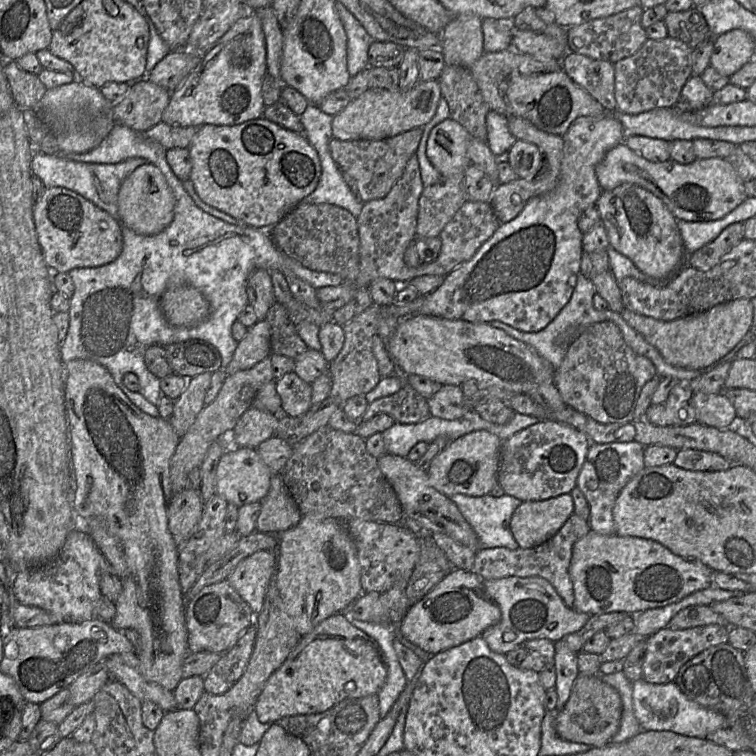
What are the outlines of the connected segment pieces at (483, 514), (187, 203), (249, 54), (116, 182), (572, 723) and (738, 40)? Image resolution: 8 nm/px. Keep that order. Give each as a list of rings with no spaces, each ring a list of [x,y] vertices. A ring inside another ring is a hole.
[[[455,494],[449,498],[475,531],[480,548],[519,548],[511,532],[510,521],[521,500],[508,494],[501,497]]]
[[[166,167],[162,173],[174,198],[174,218],[162,232],[152,236],[136,234],[122,225],[123,249],[119,257],[104,266],[75,268],[69,272],[75,291],[70,299],[69,329],[60,345],[61,359],[67,363],[74,359],[91,360],[104,366],[113,376],[118,387],[128,396],[131,391],[124,384],[124,375],[135,373],[139,378],[139,392],[155,406],[162,397],[160,379],[145,363],[145,352],[152,345],[167,346],[193,339],[213,344],[221,355],[221,368],[231,362],[239,341],[232,335],[232,326],[238,321],[240,313],[248,305],[247,282],[252,272],[257,269],[282,272],[289,284],[293,296],[310,307],[319,307],[316,289],[324,286],[340,286],[344,279],[337,274],[320,272],[303,266],[299,261],[281,251],[271,232],[261,231],[250,226],[237,226],[220,220],[200,209],[186,191],[183,182]],[[186,283],[199,290],[210,305],[210,314],[203,322],[194,327],[175,327],[164,318],[160,309],[162,294],[171,284]]]
[[[254,11],[239,19],[205,53],[199,66],[172,92],[162,122],[172,126],[231,126],[263,116],[262,86],[268,75],[267,49],[261,20]]]
[[[37,151],[31,160],[31,170],[33,176],[38,177],[46,188],[61,187],[76,192],[109,213],[114,219],[120,220],[118,208],[120,188],[132,172],[147,163],[147,160],[141,158],[132,158],[117,164],[83,163]]]
[[[579,674],[571,694],[554,720],[557,735],[566,741],[602,747],[612,742],[618,732],[622,715],[622,701],[618,691],[602,680],[601,675]]]
[[[742,29],[729,30],[714,38],[710,66],[721,75],[731,77],[754,59],[754,51],[755,40],[750,33]]]

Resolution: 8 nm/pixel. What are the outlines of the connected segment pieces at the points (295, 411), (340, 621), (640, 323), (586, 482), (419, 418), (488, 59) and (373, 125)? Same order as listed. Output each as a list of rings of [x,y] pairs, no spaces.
[[[294,371],[276,383],[281,398],[282,414],[300,416],[311,408],[312,384],[302,380]]]
[[[336,613],[301,638],[281,667],[267,680],[255,711],[264,724],[274,724],[287,716],[323,713],[345,699],[377,695],[385,684],[387,672],[385,656],[376,641],[353,626],[344,614]]]
[[[740,298],[721,303],[706,311],[672,321],[662,321],[628,309],[622,318],[652,345],[666,363],[683,369],[707,367],[732,352],[753,325],[754,305],[751,299]]]
[[[637,442],[590,444],[577,477],[576,487],[581,490],[588,503],[588,525],[593,532],[601,535],[615,534],[614,504],[623,487],[645,467],[644,448]]]
[[[409,384],[395,394],[373,401],[358,422],[368,421],[379,413],[386,413],[402,424],[422,422],[431,416],[428,399]]]
[[[511,47],[499,52],[484,52],[469,68],[490,111],[523,118],[547,133],[563,136],[577,118],[608,113],[566,74],[561,60],[552,57],[519,53]]]
[[[438,79],[419,80],[411,89],[402,91],[370,88],[349,104],[332,121],[333,137],[339,140],[381,140],[416,127],[423,127],[435,115],[441,98]]]

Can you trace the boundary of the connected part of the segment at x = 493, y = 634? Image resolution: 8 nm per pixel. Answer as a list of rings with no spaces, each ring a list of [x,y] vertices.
[[[510,576],[496,580],[484,580],[487,596],[499,607],[500,621],[482,632],[488,647],[496,653],[507,654],[521,643],[536,638],[547,638],[553,642],[581,629],[590,618],[589,614],[568,607],[555,588],[539,576]]]

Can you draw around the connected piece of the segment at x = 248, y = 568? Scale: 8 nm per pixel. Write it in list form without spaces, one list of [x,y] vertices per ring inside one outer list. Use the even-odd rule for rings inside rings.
[[[261,550],[243,559],[227,578],[254,615],[263,609],[266,592],[275,578],[276,567],[276,551]]]

